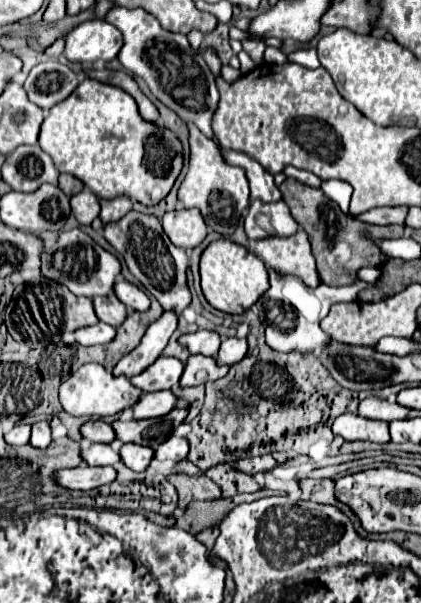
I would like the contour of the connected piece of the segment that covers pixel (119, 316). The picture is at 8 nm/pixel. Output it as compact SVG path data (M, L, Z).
M111 293L107 297L93 297L93 307L95 307L95 313L97 317L111 325L111 327L119 327L123 323L123 319L127 317L127 309L125 305Z

